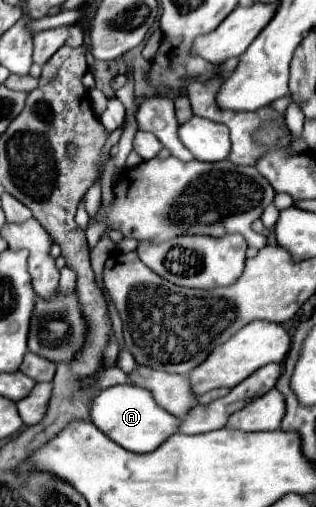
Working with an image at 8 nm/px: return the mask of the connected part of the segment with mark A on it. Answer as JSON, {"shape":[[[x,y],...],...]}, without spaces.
{"shape":[[[128,382],[100,390],[90,402],[90,420],[110,440],[114,440],[122,448],[138,452],[138,454],[156,450],[168,436],[176,434],[176,428],[180,424],[180,420],[176,416],[168,414],[152,400],[152,394],[148,390],[132,386]]]}

